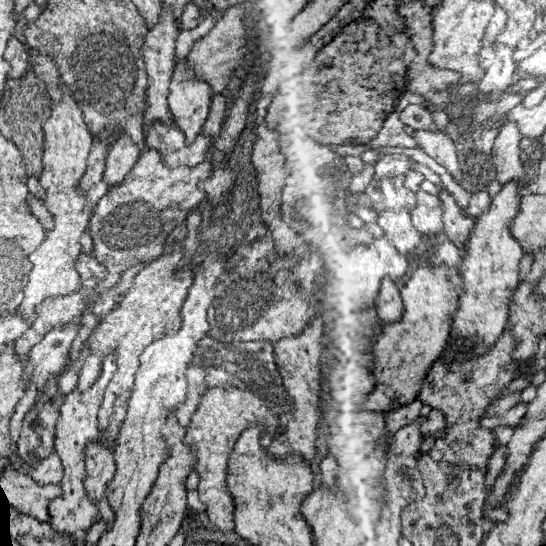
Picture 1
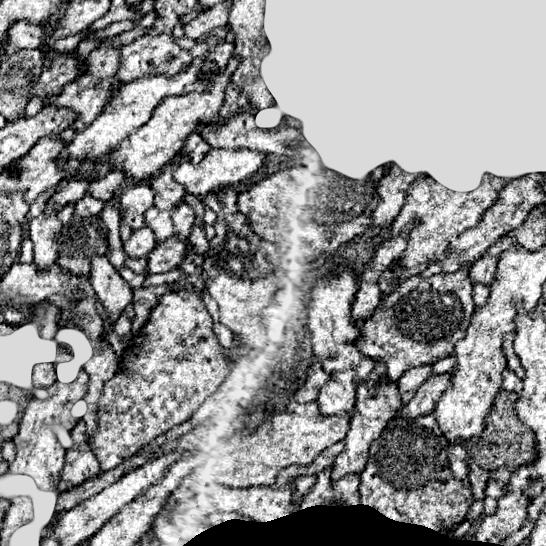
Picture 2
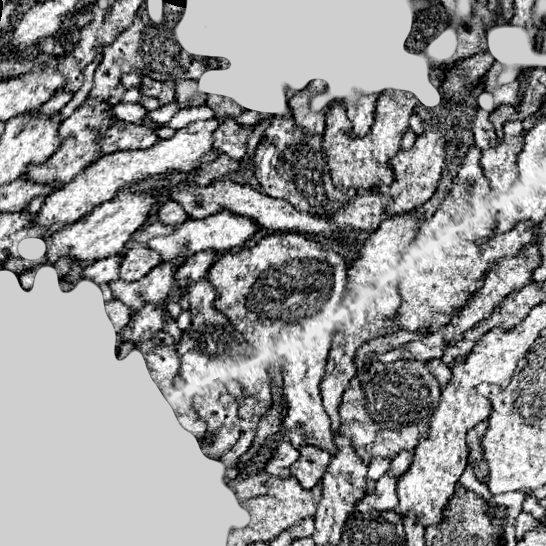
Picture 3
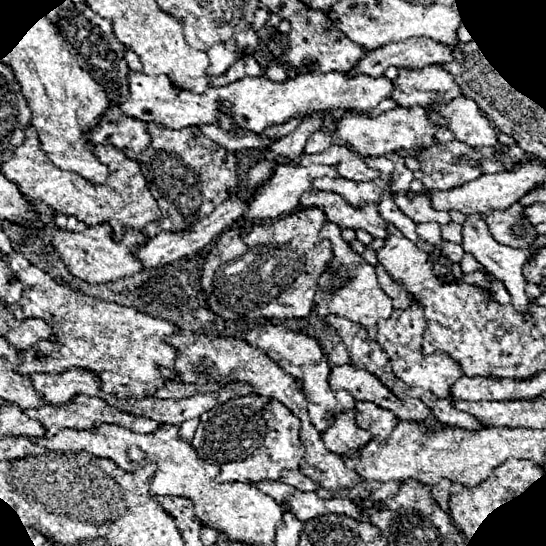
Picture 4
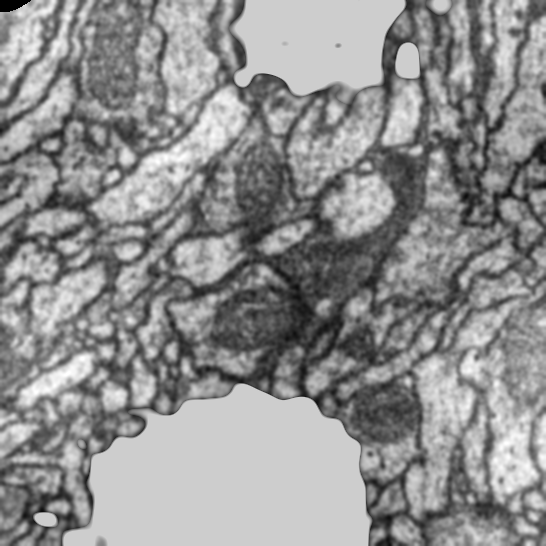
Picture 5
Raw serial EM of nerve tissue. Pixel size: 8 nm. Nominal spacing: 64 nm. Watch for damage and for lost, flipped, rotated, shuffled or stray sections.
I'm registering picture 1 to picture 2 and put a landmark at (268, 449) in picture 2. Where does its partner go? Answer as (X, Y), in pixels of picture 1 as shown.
(238, 42)

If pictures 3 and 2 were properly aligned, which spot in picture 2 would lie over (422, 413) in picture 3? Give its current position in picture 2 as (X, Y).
(455, 326)

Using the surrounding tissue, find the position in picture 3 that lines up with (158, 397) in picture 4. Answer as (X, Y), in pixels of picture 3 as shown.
(443, 324)

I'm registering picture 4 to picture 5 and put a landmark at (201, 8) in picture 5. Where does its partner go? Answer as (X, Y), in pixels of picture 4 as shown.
(116, 5)

